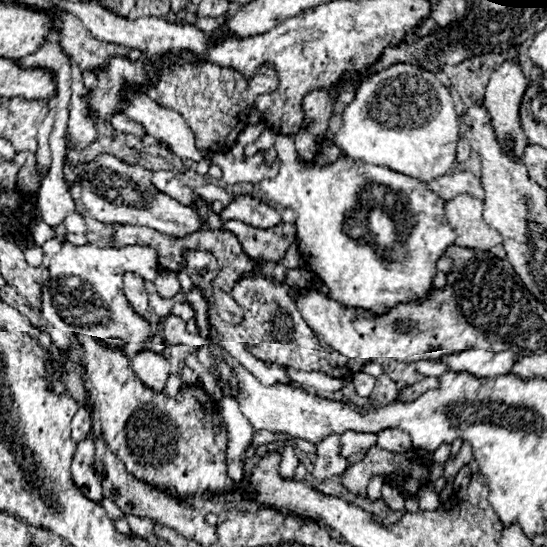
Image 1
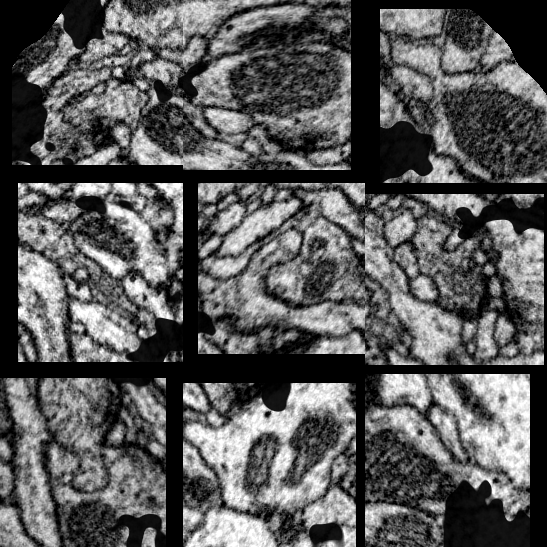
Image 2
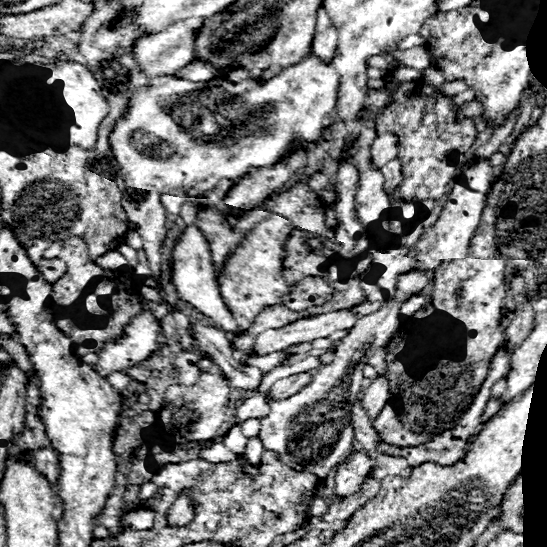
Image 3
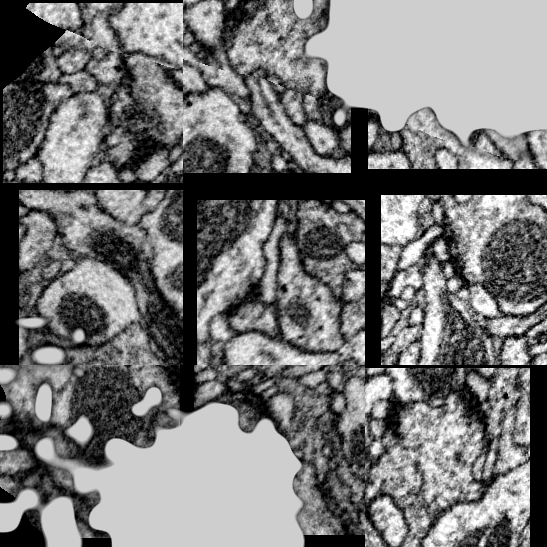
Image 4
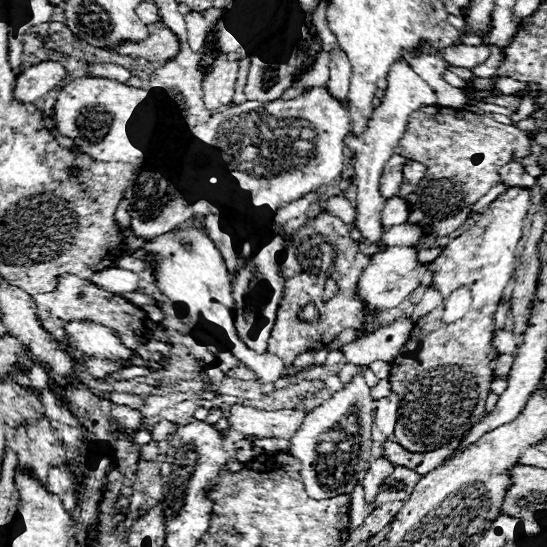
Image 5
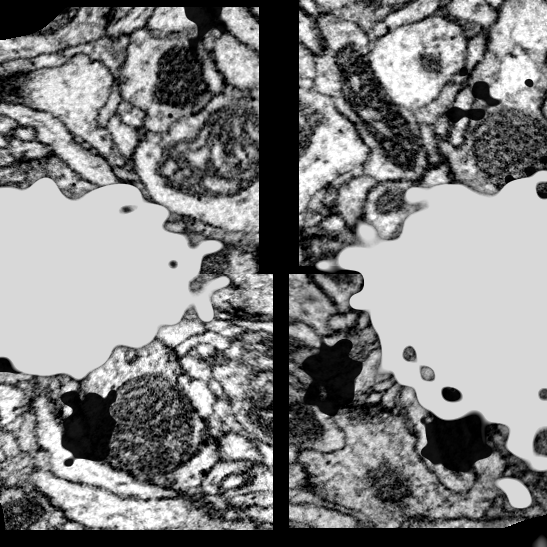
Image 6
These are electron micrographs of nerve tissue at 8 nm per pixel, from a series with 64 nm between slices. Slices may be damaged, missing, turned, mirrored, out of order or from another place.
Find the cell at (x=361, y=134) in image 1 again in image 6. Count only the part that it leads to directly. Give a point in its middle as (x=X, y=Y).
(x=410, y=64)

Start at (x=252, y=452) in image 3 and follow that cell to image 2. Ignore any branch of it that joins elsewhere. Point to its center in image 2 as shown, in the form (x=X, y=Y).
(x=120, y=132)

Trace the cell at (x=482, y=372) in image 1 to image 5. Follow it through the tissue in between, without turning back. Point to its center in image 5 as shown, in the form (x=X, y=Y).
(x=243, y=157)

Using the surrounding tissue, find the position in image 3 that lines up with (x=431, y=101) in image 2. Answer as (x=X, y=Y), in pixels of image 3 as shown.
(x=528, y=303)

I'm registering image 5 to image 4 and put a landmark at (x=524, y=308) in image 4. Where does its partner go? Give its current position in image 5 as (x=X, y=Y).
(x=408, y=447)

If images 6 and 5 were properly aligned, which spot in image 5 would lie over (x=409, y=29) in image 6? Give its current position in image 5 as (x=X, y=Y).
(x=109, y=84)

